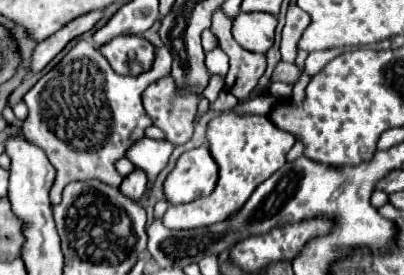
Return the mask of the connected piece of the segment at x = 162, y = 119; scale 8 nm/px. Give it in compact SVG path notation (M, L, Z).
M172 74L150 84L142 94L146 114L172 144L184 144L190 140L198 100L198 94L192 90L188 94L180 94Z

